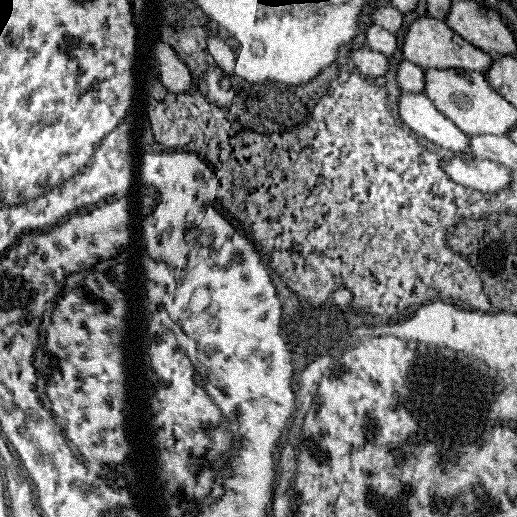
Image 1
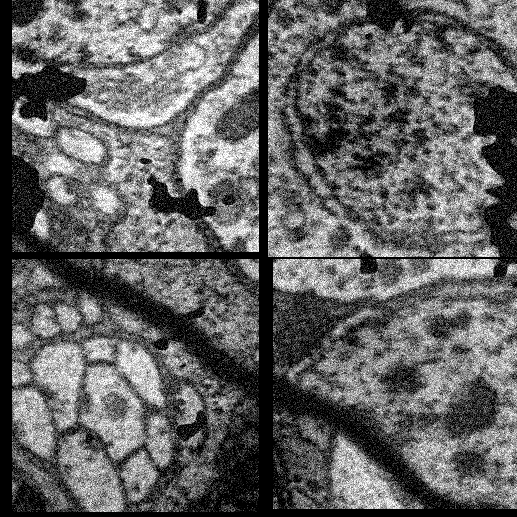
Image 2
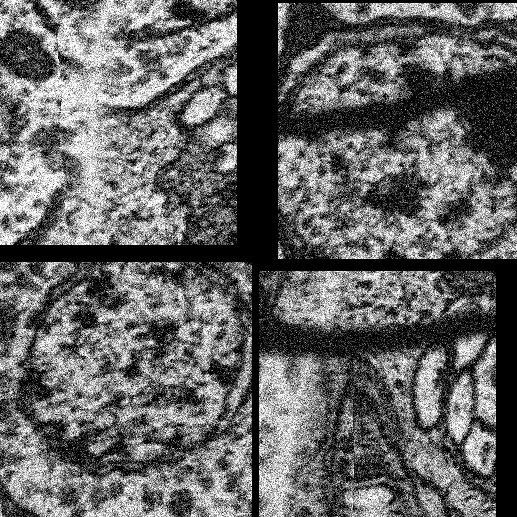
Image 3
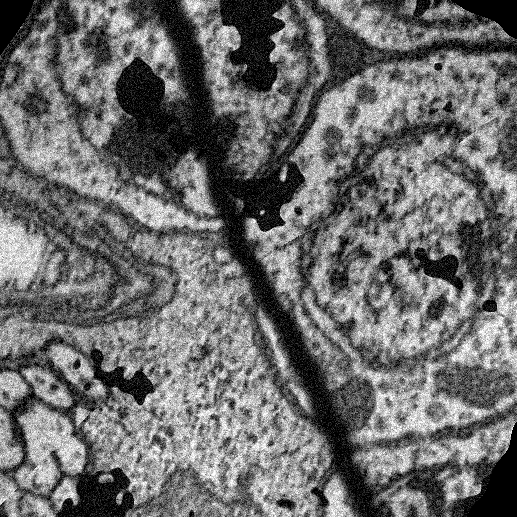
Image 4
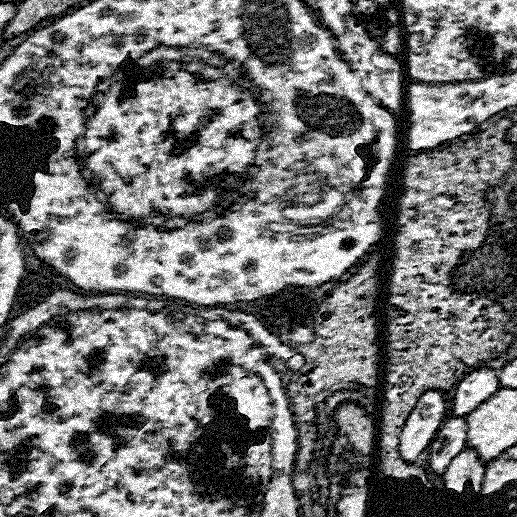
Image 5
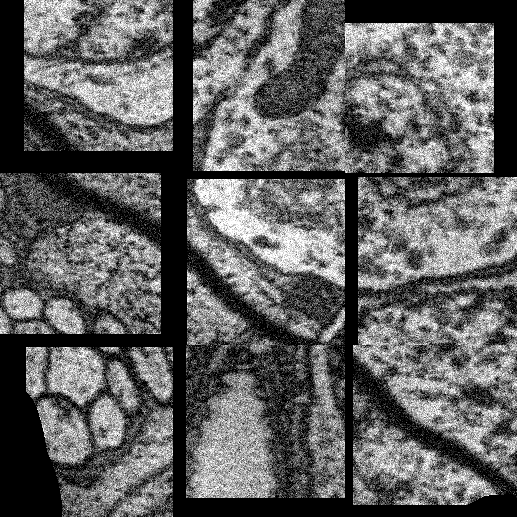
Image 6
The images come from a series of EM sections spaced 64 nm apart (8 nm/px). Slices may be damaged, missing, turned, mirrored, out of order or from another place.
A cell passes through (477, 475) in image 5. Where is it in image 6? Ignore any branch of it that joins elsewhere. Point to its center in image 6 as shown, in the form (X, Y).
(109, 424)

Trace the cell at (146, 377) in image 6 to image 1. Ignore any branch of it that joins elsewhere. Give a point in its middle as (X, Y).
(483, 175)

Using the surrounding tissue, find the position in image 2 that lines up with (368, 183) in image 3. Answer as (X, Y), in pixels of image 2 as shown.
(497, 504)

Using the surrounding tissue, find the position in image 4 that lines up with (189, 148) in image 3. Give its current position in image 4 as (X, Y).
(263, 510)

